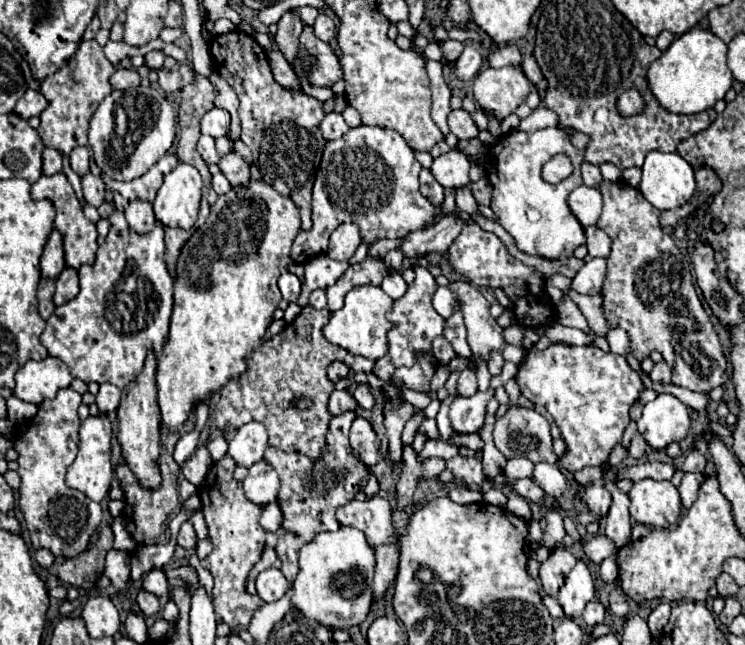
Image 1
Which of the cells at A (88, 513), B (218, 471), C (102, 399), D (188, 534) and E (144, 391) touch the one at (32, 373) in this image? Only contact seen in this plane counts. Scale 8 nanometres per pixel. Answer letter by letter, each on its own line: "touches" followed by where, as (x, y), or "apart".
A: touches (55, 395)
B: apart
C: apart
D: apart
E: apart

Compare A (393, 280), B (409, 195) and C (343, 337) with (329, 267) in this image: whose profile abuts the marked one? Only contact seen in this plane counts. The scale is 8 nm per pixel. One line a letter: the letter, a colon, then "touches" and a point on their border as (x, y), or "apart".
A: apart
B: touches (313, 257)
C: apart

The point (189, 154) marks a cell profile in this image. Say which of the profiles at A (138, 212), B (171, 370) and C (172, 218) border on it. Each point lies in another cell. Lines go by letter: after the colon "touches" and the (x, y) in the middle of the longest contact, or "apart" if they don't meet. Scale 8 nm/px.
A: apart
B: touches (213, 204)
C: touches (201, 181)

